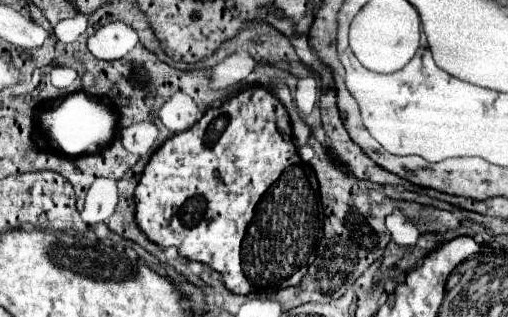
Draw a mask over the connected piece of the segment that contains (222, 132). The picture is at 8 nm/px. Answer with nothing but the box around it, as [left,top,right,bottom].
[135,86,323,294]

